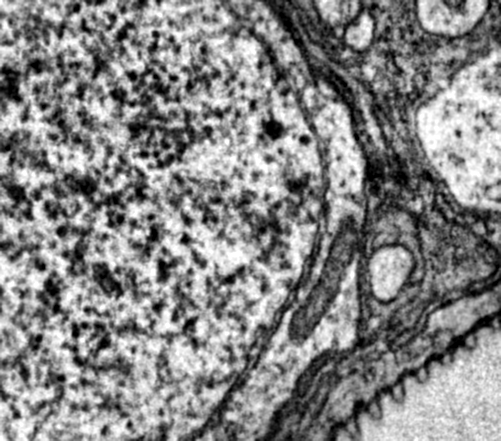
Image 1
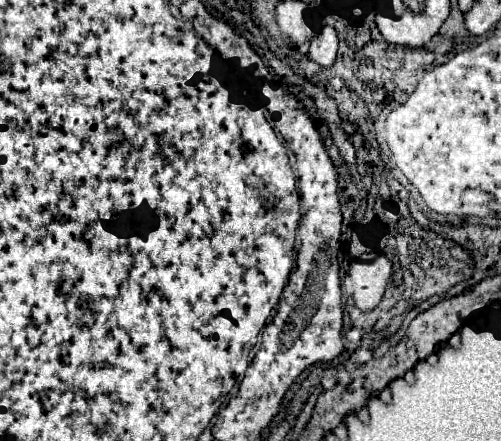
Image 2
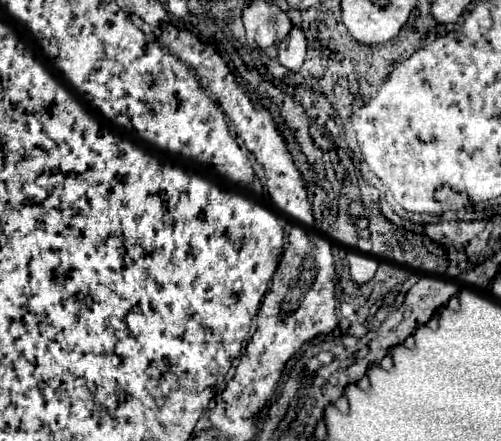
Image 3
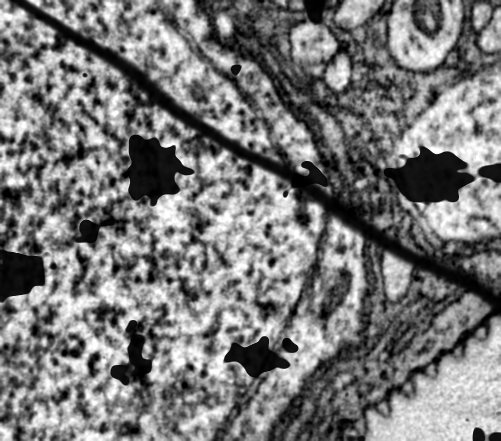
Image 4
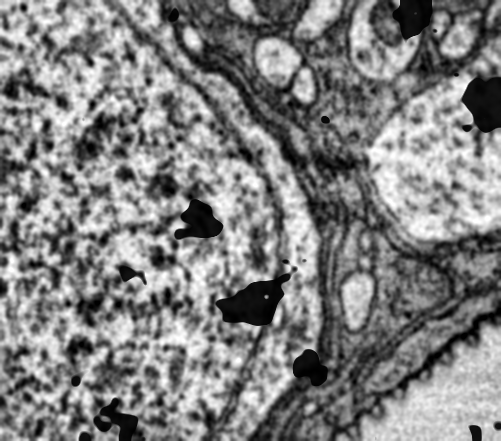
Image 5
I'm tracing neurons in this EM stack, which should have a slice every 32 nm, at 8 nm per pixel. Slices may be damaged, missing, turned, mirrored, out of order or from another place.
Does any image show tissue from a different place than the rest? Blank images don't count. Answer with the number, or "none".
none

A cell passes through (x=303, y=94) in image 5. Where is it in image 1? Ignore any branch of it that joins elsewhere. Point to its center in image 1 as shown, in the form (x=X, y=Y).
(x=358, y=36)

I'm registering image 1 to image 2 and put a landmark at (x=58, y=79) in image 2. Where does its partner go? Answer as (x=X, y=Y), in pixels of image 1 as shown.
(x=92, y=49)

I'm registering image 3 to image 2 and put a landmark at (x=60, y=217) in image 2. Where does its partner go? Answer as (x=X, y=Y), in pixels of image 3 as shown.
(x=51, y=209)

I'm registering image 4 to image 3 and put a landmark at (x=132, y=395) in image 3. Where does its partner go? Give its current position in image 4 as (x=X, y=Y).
(x=153, y=406)

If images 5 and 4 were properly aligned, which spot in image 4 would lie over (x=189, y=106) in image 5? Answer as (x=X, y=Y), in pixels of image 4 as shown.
(x=218, y=96)

